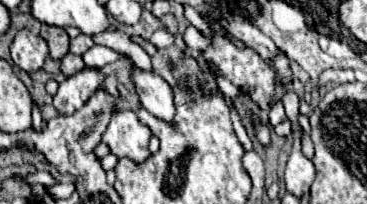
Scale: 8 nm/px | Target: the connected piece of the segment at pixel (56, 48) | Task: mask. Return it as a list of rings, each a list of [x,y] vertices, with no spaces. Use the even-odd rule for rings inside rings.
[[[42,24],[40,28],[40,36],[46,40],[48,44],[49,56],[52,60],[62,60],[62,56],[68,54],[68,34],[64,28],[54,28],[50,24]]]

